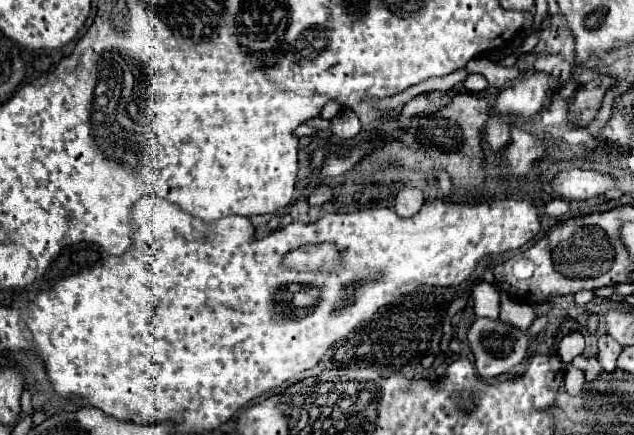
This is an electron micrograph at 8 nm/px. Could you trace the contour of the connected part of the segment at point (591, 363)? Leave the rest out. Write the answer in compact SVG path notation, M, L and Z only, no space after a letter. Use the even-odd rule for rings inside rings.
M574 358L574 360L572 360L572 364L584 370L584 374L586 374L586 380L588 380L588 382L594 382L594 380L600 376L600 372L602 372L600 362L598 362L596 358Z

